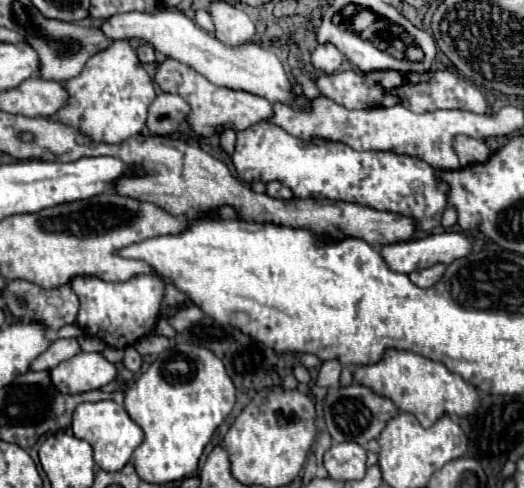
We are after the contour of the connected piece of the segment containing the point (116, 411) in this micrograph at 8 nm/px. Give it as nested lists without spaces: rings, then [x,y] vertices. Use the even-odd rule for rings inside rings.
[[[113,400],[79,404],[73,414],[73,434],[91,444],[95,462],[105,472],[117,472],[123,468],[129,462],[133,450],[143,442],[143,430],[129,418],[127,410]]]

